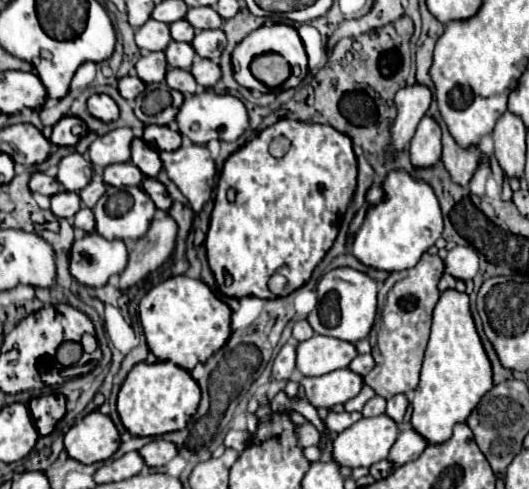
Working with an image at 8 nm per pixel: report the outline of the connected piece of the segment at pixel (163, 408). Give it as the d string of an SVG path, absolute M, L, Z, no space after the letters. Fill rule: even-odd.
M171 361L161 363L137 363L119 389L117 409L125 429L139 437L157 437L163 433L179 431L197 411L201 399L199 385L193 381L189 371L179 369Z

